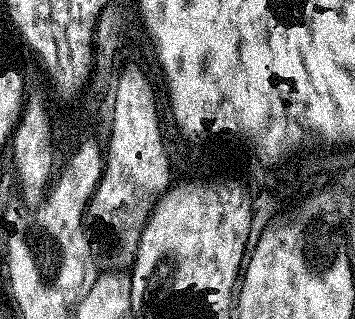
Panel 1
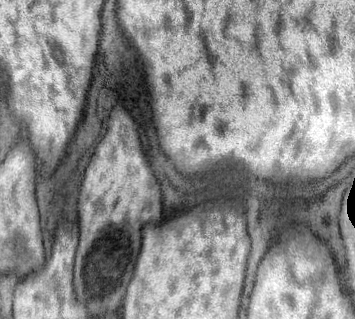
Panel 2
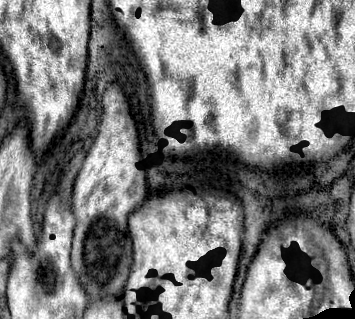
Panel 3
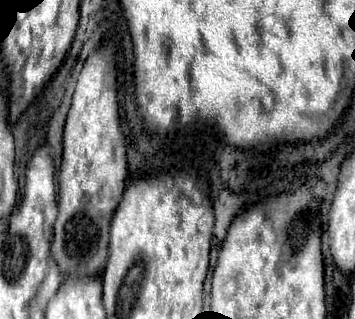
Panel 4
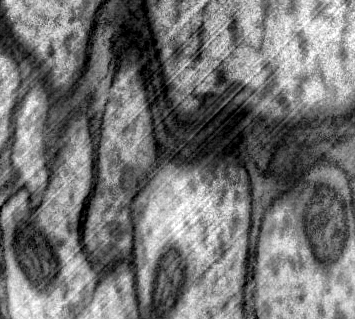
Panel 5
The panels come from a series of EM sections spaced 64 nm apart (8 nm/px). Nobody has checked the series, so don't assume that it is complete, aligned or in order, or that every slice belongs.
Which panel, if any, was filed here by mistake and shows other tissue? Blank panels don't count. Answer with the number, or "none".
none

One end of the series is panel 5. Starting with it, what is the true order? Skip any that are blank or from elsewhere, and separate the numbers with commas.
5, 1, 4, 3, 2

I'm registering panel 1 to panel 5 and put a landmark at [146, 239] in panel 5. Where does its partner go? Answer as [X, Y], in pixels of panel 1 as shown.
[148, 236]

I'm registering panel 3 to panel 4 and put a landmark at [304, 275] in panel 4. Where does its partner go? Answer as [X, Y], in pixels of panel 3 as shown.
[340, 278]

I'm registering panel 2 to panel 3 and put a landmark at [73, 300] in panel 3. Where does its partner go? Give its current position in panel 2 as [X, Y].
[74, 307]

